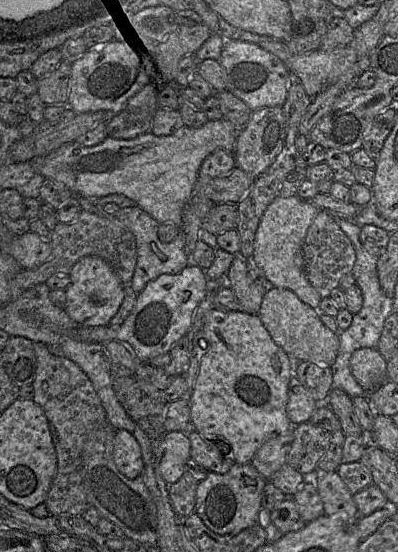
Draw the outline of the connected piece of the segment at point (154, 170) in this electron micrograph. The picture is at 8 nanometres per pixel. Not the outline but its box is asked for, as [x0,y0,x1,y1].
[31,118,240,227]

